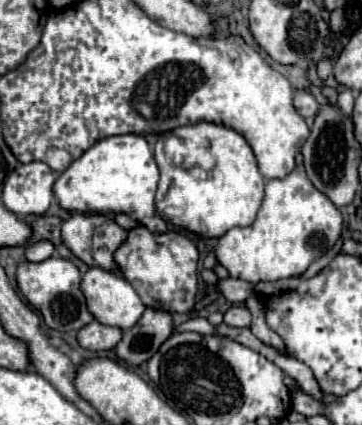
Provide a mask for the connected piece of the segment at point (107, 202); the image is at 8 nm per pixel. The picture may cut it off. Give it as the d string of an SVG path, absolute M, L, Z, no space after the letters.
M142 135L106 137L76 159L54 183L54 195L68 211L126 213L154 233L166 231L166 221L156 213L154 195L160 169L154 161L148 141Z

